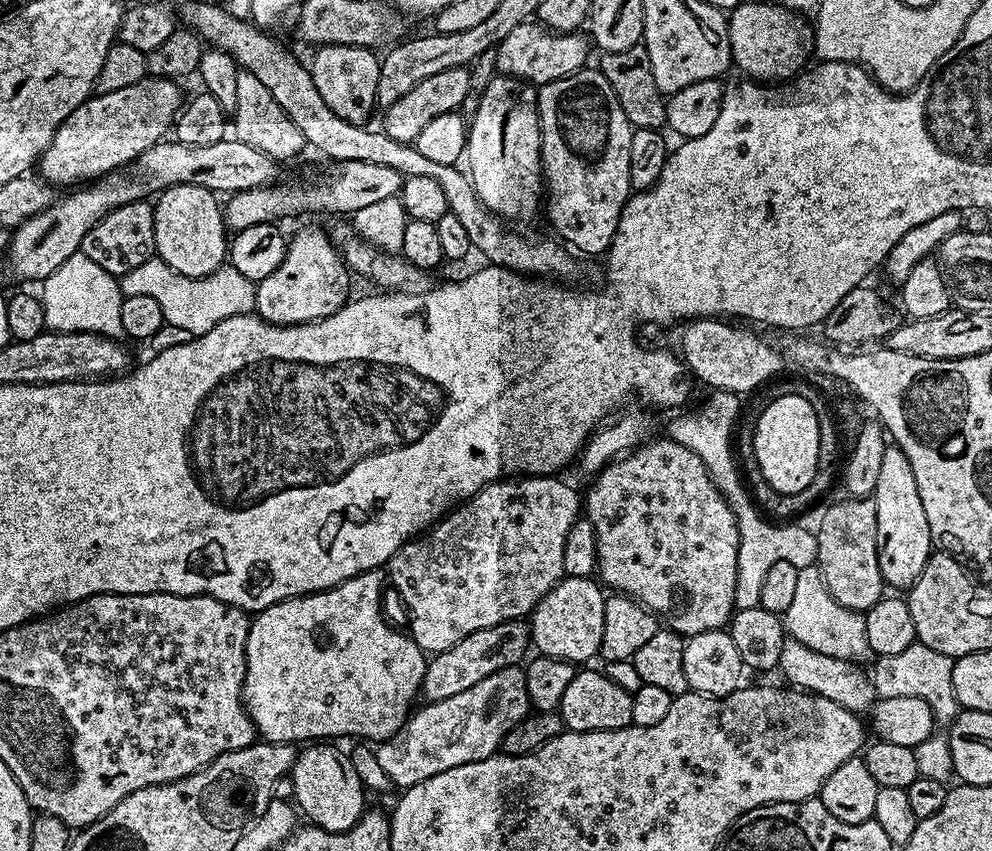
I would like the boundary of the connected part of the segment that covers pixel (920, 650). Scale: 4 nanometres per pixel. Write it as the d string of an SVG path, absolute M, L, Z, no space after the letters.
M919 642L906 646L898 654L886 654L879 657L871 665L872 685L876 688L879 699L886 698L922 698L930 706L933 717L937 721L951 722L958 715L958 705L952 681L953 657L938 654L938 650L930 650L930 646Z

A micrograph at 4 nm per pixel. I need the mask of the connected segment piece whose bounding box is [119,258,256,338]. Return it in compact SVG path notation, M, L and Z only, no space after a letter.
M153 258L142 262L138 270L119 277L119 284L124 296L147 294L156 299L158 306L162 306L165 325L189 332L187 335L192 338L214 330L214 326L226 322L226 318L247 316L256 307L256 284L230 266L222 266L209 276L183 276L165 260Z

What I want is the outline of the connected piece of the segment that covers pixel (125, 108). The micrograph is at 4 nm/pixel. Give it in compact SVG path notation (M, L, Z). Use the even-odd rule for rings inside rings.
M145 78L122 90L89 96L58 126L50 146L40 155L38 175L53 186L80 186L131 165L142 150L150 150L169 135L182 107L180 87L174 80Z

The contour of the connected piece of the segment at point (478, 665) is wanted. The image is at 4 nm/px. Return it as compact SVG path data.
M523 619L510 620L507 624L490 626L486 630L474 630L474 634L450 646L450 650L435 653L425 663L423 699L433 704L442 702L442 698L454 698L454 694L470 690L470 686L482 682L482 678L490 678L490 674L498 670L519 665L525 659L527 648L530 648L530 628Z

